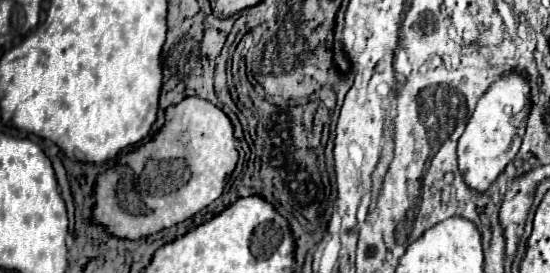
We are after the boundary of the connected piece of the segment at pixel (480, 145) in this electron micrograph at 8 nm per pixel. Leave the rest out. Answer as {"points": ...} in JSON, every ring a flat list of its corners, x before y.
{"points":[[508,73,500,77,496,83,490,85,490,89,480,97,462,137,458,139,458,169,464,177,464,183,484,193,496,177,504,171,504,167,516,157,522,135,526,131,526,119,530,113,530,101,528,101,530,85,522,75]]}

